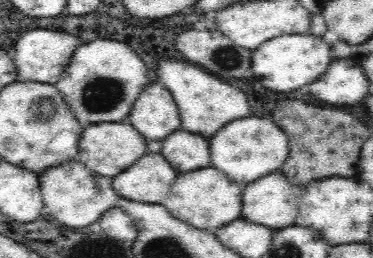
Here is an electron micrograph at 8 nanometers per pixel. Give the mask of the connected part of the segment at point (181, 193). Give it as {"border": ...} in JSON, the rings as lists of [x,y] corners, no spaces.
{"border":[[[204,168],[196,172],[178,173],[166,198],[161,202],[174,218],[200,230],[217,230],[220,226],[240,219],[245,183],[232,182],[221,170]]]}

